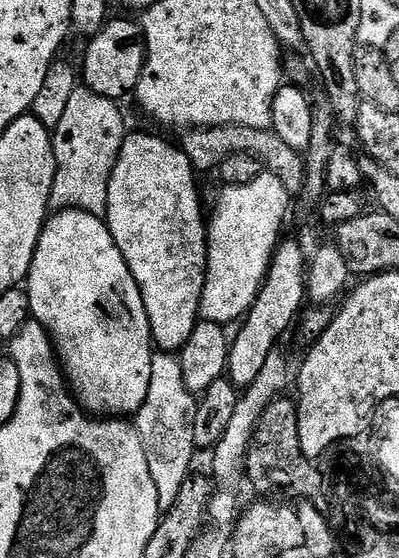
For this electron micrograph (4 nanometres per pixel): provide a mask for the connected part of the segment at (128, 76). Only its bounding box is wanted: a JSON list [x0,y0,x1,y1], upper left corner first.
[82,18,148,100]

